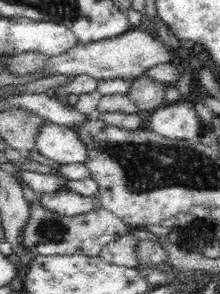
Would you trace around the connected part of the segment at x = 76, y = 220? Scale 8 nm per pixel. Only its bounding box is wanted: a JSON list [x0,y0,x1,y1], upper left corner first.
[21,196,127,257]

